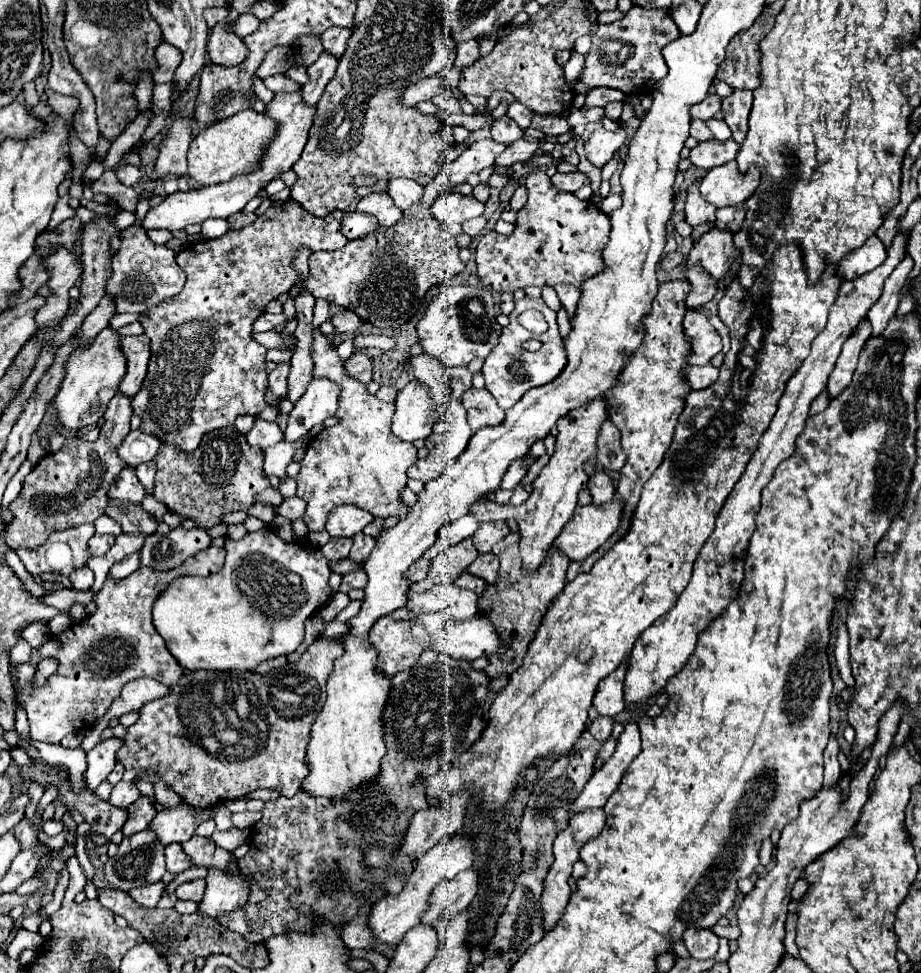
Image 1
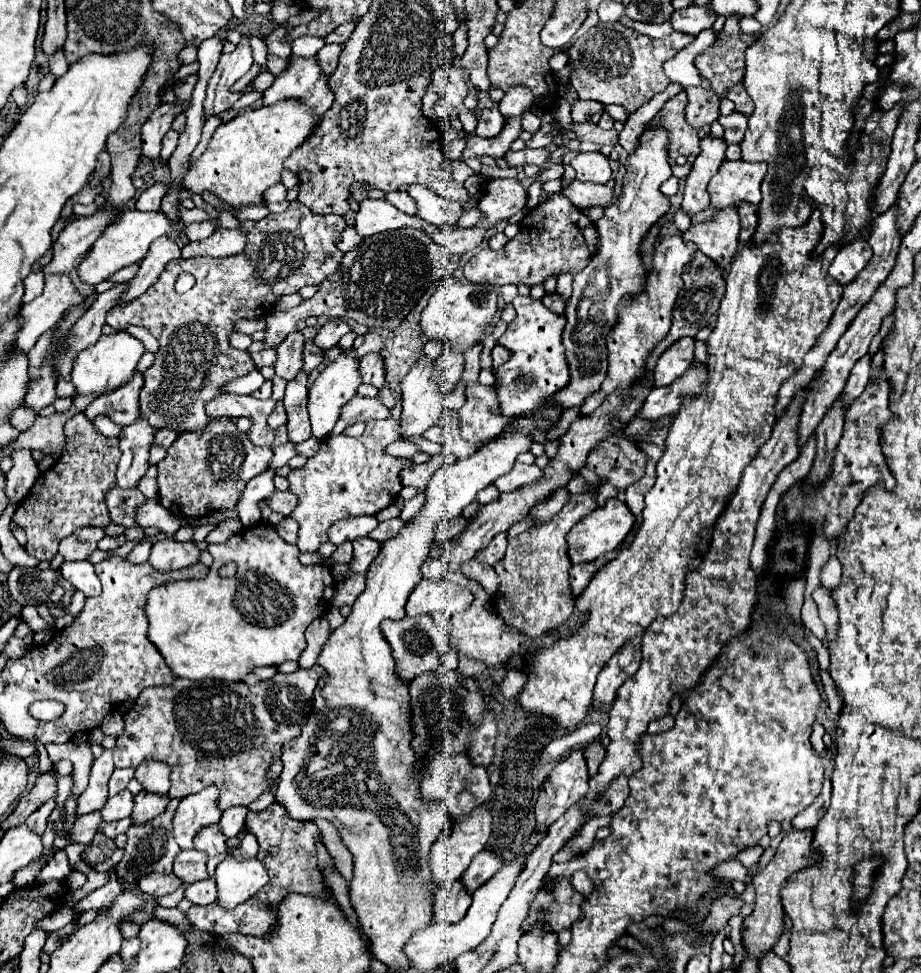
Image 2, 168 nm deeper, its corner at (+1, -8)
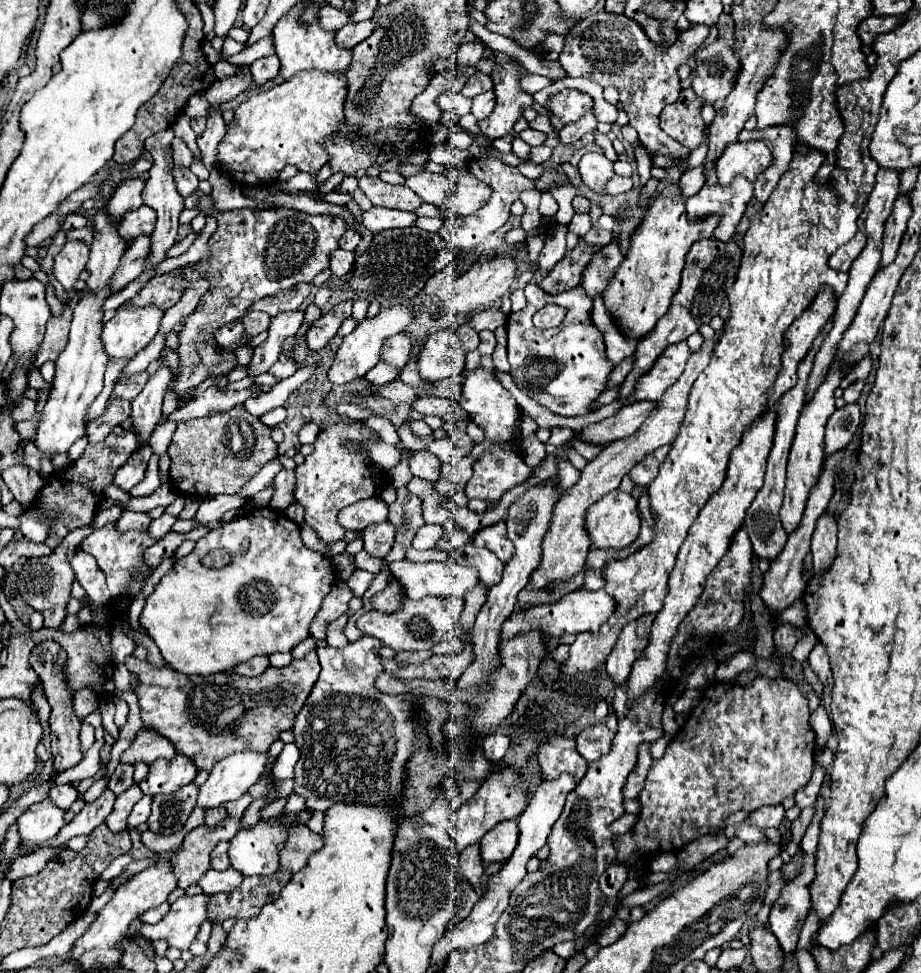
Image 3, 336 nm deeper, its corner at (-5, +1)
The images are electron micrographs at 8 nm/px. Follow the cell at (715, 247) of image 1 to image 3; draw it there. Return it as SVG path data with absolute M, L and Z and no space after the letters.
M735 179L735 183L727 187L719 187L719 183L715 187L703 185L703 189L687 201L687 219L689 223L697 223L709 215L717 215L719 223L713 231L713 237L727 243L733 239L751 199L753 185L747 183L747 179Z

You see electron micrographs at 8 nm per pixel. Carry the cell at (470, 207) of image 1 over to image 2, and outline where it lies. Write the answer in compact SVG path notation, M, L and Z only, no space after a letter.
M421 184L409 186L407 194L417 204L417 216L427 220L429 224L435 224L435 226L455 226L457 220L463 214L459 202L453 202L449 198L437 196L433 190L429 190L429 188L421 186Z

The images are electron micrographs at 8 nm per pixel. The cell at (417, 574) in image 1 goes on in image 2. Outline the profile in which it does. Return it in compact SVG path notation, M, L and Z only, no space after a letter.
M427 558L421 566L423 578L431 578L431 580L441 580L443 572L445 572L445 564L441 558Z

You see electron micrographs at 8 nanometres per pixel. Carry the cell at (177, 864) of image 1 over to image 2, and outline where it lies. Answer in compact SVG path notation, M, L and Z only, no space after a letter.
M183 850L173 864L173 874L181 876L181 880L185 884L193 884L199 880L209 878L207 874L207 856L205 852L197 852L197 850Z

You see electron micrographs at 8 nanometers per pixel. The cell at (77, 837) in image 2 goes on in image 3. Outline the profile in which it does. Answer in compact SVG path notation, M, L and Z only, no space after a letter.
M59 845L59 847L49 847L49 849L39 849L27 857L17 857L13 863L11 863L11 869L7 871L7 879L11 881L17 881L19 877L25 877L25 875L35 875L37 871L41 871L45 867L45 863L59 855L61 851L65 851L65 845Z

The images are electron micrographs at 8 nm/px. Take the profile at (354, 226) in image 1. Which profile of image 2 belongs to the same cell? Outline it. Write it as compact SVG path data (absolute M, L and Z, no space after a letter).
M347 226L343 232L341 232L341 236L337 238L337 248L345 254L345 252L349 252L349 250L353 250L357 244L361 242L361 236L355 232L355 228L351 228L351 226Z

